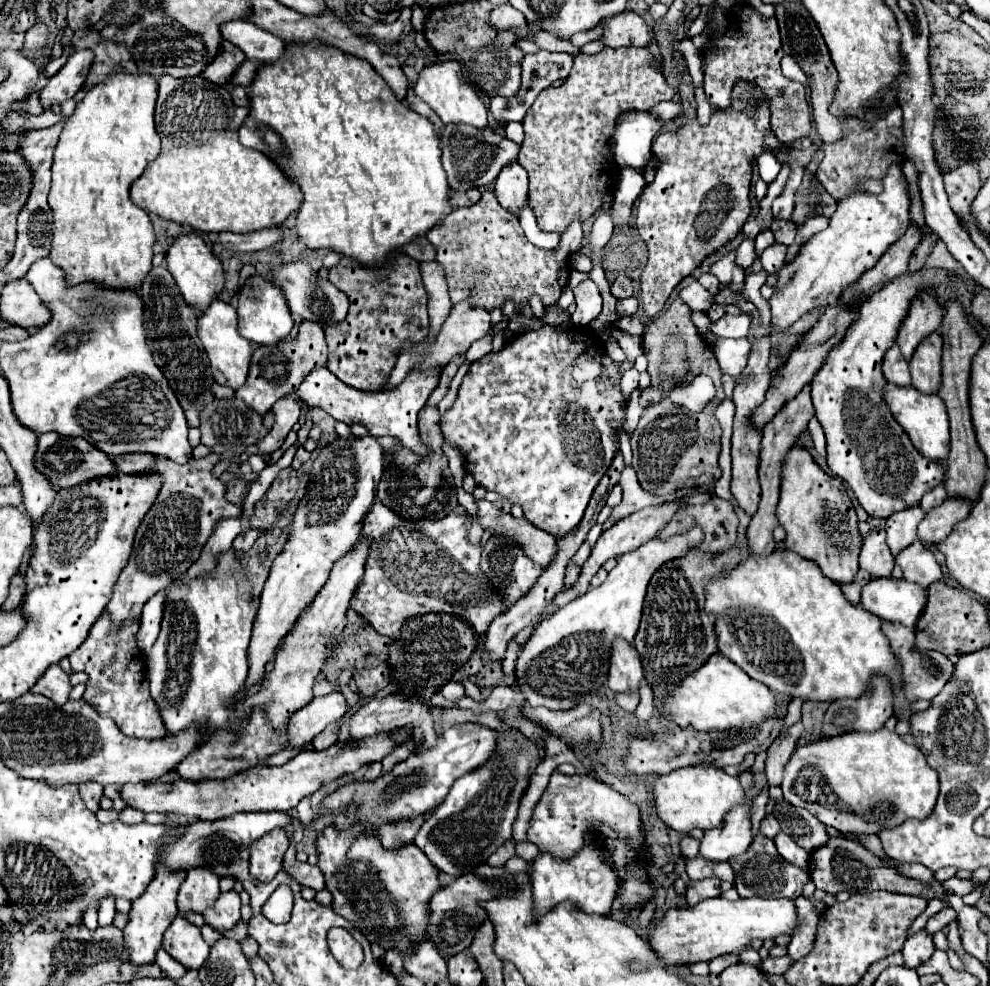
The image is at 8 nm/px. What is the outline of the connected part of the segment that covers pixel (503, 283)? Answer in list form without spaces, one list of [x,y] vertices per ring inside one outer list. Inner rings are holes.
[[[485,190],[481,194],[481,200],[469,208],[457,208],[453,210],[453,214],[449,214],[445,218],[443,224],[435,226],[433,230],[429,230],[427,240],[435,246],[435,262],[443,266],[445,270],[445,280],[449,284],[449,296],[451,302],[469,302],[471,306],[481,306],[483,310],[491,312],[495,308],[503,308],[505,300],[513,300],[517,310],[525,310],[529,308],[529,298],[533,294],[537,294],[543,302],[543,306],[553,306],[557,302],[557,298],[561,296],[563,288],[567,286],[569,280],[569,256],[581,248],[581,240],[583,240],[583,230],[581,230],[581,222],[571,222],[569,230],[565,230],[561,234],[561,242],[559,248],[555,250],[543,250],[533,246],[531,242],[527,242],[523,228],[519,226],[519,218],[509,214],[509,210],[505,210],[499,202],[493,190]]]

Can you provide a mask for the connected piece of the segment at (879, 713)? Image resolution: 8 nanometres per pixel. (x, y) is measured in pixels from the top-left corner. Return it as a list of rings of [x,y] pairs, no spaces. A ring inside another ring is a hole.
[[[873,678],[873,694],[829,704],[819,738],[831,738],[847,732],[875,732],[893,716],[891,686],[885,678]]]

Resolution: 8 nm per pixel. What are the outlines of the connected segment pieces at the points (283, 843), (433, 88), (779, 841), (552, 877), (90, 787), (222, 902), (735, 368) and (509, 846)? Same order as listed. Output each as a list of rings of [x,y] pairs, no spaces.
[[[273,830],[257,842],[251,844],[251,876],[259,882],[271,882],[281,870],[283,854],[289,848],[289,838],[285,830]]]
[[[445,60],[425,66],[419,72],[419,80],[415,84],[415,96],[431,106],[431,110],[441,118],[444,125],[447,124],[469,124],[477,130],[487,128],[487,108],[479,94],[473,90],[471,84],[465,82],[461,64],[457,60]]]
[[[779,832],[777,838],[775,838],[775,846],[777,846],[779,854],[781,854],[787,862],[791,862],[793,866],[799,866],[799,868],[807,868],[807,866],[809,866],[809,854],[807,854],[801,846],[797,846],[797,844],[793,842],[793,838],[789,838],[787,834]]]
[[[593,838],[587,840],[583,850],[571,860],[557,860],[549,854],[539,854],[533,860],[531,890],[533,890],[533,914],[547,914],[557,904],[571,902],[587,914],[609,916],[611,904],[617,892],[617,876],[605,860],[605,850],[599,848]]]
[[[85,782],[85,784],[79,786],[79,792],[81,792],[81,798],[83,798],[85,806],[91,812],[97,812],[99,810],[99,800],[103,796],[103,786],[97,784],[97,782]]]
[[[231,890],[227,894],[219,894],[215,906],[211,910],[207,910],[203,914],[203,918],[205,918],[205,924],[213,926],[219,932],[225,932],[225,930],[231,930],[239,924],[239,920],[241,920],[239,910],[241,910],[239,894]]]
[[[719,338],[713,344],[713,352],[719,360],[719,368],[723,370],[723,374],[729,374],[733,378],[737,378],[745,366],[747,366],[747,358],[749,358],[749,346],[751,342],[747,338]]]
[[[509,840],[509,842],[505,842],[501,848],[497,848],[495,854],[489,856],[487,864],[493,866],[493,868],[499,868],[499,866],[503,866],[513,854],[515,854],[515,840]]]

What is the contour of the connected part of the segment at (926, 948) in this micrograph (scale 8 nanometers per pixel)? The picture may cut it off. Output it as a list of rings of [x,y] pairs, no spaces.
[[[921,930],[921,932],[917,932],[917,934],[913,934],[913,936],[907,938],[907,942],[905,942],[903,950],[901,950],[903,960],[905,960],[903,966],[915,970],[923,962],[927,962],[933,952],[935,952],[935,946],[933,946],[931,936]]]

